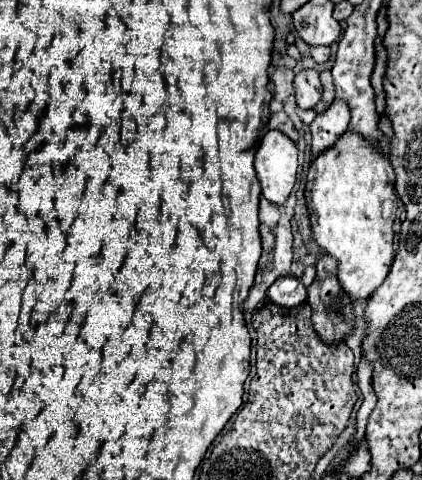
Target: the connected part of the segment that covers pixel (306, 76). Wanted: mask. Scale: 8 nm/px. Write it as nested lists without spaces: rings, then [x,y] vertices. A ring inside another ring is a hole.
[[[305,69],[295,75],[295,93],[297,93],[297,105],[301,109],[313,109],[323,93],[323,87],[319,83],[319,73],[315,69]]]

